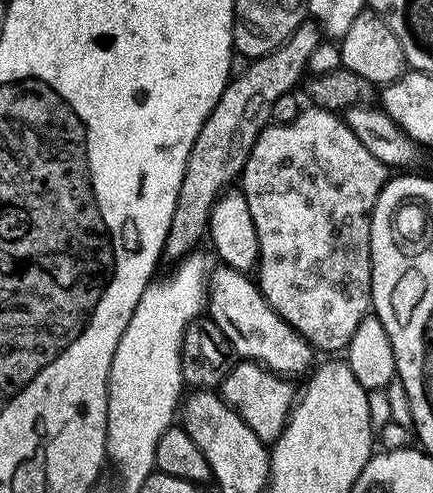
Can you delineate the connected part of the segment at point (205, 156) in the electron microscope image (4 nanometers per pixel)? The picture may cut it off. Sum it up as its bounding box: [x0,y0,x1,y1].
[163,20,321,260]

